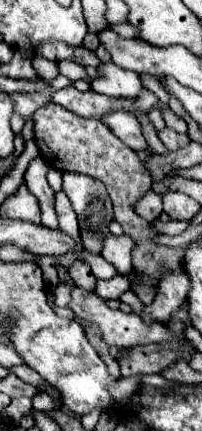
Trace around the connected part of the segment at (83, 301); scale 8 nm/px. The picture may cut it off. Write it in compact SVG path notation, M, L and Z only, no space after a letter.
M72 289L72 299L68 303L68 307L72 309L74 317L78 321L88 321L92 323L98 333L102 335L104 343L108 347L134 347L134 345L144 345L144 343L162 343L162 341L182 341L182 337L176 337L172 333L166 331L166 327L162 323L154 323L154 325L144 325L144 321L136 315L136 313L122 313L120 309L110 309L106 305L106 301L102 297L98 297L94 291L86 291L86 289Z

